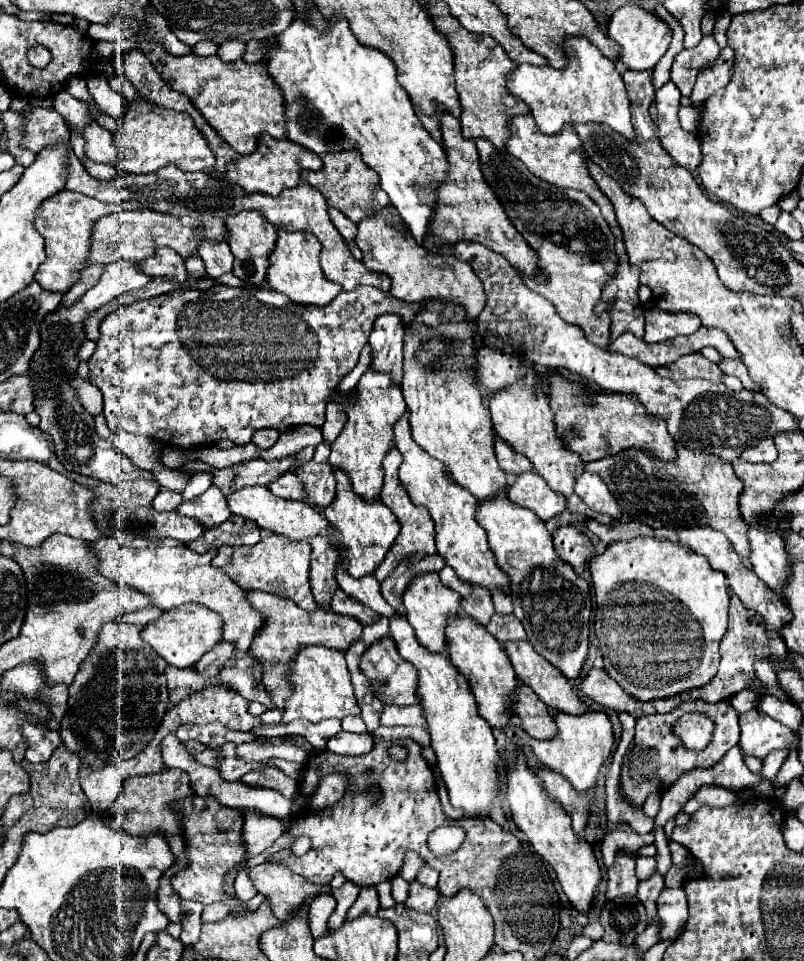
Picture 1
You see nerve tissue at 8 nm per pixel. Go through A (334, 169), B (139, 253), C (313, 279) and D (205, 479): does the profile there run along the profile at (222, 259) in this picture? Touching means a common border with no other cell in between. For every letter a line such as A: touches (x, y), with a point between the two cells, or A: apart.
A: apart
B: touches (211, 243)
C: apart
D: apart

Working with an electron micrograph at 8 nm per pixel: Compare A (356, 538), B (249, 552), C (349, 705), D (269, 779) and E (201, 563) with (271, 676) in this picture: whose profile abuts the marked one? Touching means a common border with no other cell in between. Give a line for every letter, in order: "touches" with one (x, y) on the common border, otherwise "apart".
A: apart
B: touches (288, 598)
C: touches (296, 657)
D: apart
E: touches (253, 651)

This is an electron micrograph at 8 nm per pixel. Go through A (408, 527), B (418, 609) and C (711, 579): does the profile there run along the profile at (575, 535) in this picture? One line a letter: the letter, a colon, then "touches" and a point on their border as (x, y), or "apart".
A: apart
B: apart
C: touches (588, 562)

